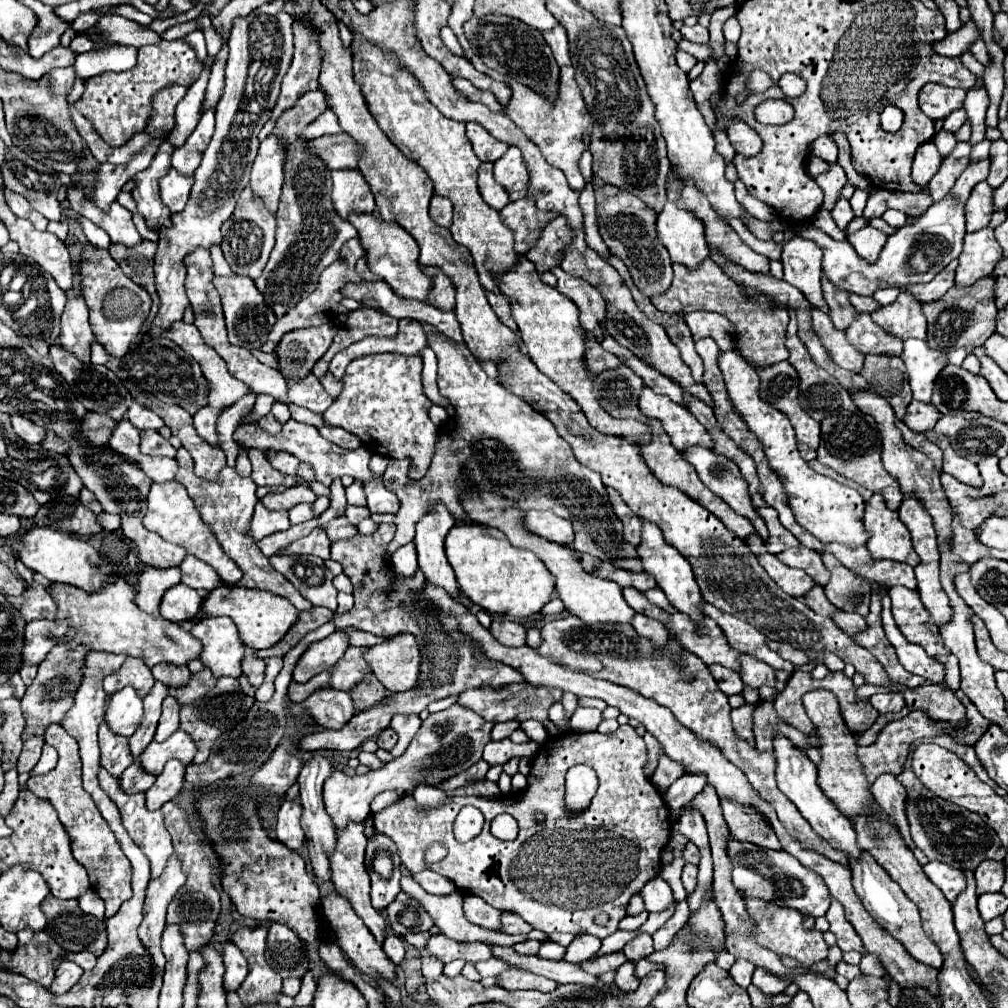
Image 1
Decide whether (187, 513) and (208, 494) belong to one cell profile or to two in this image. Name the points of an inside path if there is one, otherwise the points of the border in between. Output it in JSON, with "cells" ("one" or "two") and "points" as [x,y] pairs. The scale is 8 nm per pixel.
{"cells":"two","points":[[174,480],[185,487],[189,497],[195,502],[203,523],[211,528],[212,534],[217,538],[219,545],[225,553]]}

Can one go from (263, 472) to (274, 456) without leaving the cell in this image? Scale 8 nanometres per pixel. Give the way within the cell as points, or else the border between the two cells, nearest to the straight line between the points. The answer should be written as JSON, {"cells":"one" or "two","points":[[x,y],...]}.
{"cells":"two","points":[[267,454],[268,460],[271,462],[273,469],[276,469],[277,471],[284,473],[285,475],[290,475],[294,478],[298,478]]}

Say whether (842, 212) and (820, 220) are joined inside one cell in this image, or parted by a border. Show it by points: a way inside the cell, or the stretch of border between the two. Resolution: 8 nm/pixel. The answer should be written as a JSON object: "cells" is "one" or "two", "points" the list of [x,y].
{"cells":"two","points":[[832,212],[832,218],[834,219],[836,225],[840,228],[841,231],[845,231]]}

